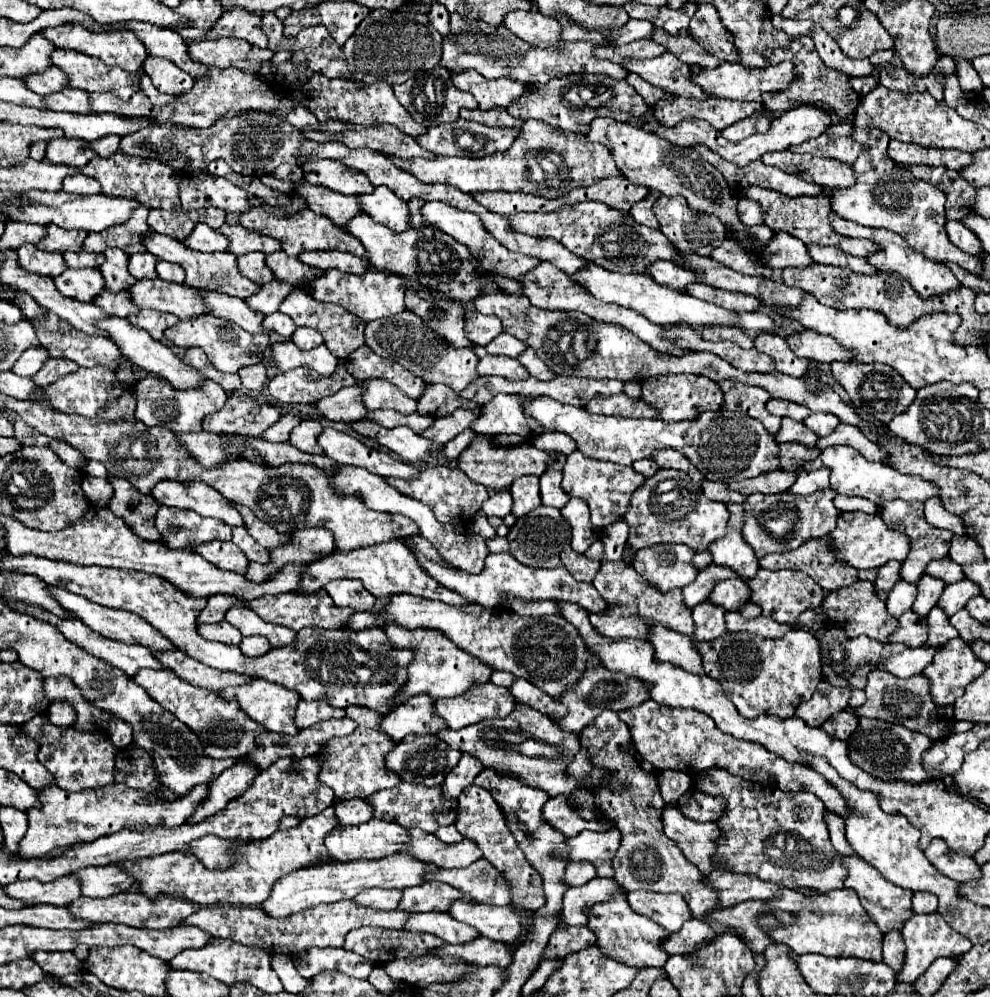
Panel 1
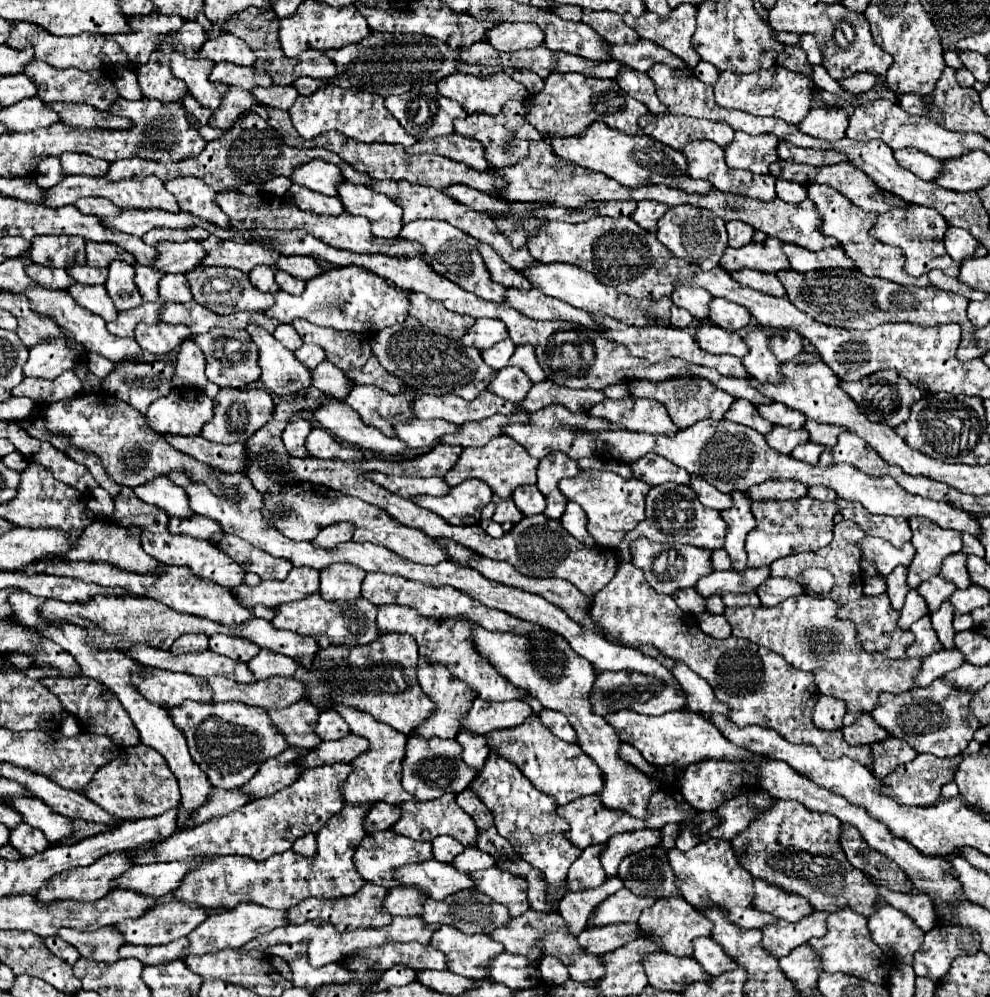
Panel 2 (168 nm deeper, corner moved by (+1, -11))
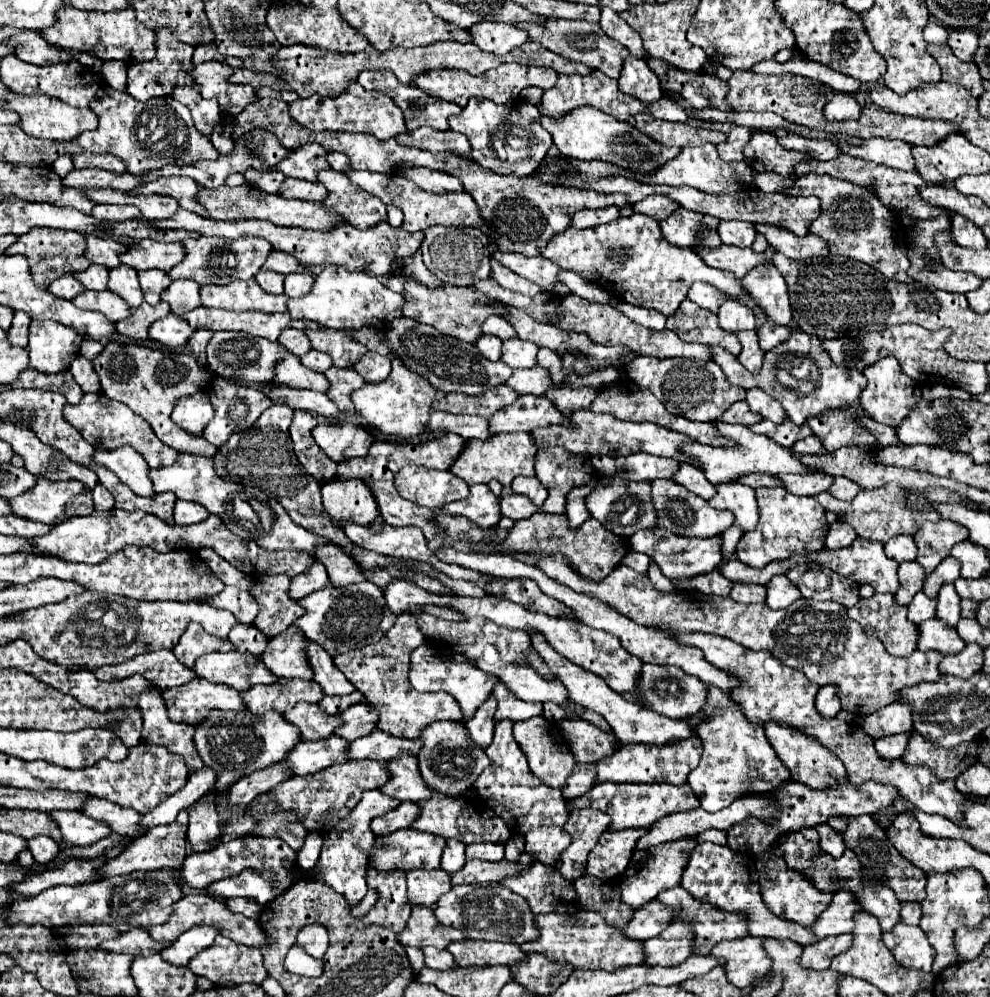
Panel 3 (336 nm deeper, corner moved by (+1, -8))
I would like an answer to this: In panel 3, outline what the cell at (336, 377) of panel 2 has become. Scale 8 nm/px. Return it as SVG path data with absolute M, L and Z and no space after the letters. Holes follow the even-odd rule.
M330 367L324 375L330 381L330 387L328 387L326 395L336 403L336 407L340 411L352 409L352 405L350 405L350 393L354 389L360 389L364 385L364 379L352 367L346 367L346 369Z

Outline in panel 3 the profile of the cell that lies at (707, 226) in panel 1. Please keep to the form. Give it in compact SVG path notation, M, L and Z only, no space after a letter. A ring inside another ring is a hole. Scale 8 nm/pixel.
M682 207L660 223L666 241L676 247L688 247L692 251L718 249L722 245L718 237L718 225L720 219L704 213L694 213Z

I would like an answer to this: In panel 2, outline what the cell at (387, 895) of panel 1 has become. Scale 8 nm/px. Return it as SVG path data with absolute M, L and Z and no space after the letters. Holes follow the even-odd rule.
M394 886L384 900L384 910L392 916L418 916L422 912L422 904L426 902L426 898L428 896L422 896L418 888Z

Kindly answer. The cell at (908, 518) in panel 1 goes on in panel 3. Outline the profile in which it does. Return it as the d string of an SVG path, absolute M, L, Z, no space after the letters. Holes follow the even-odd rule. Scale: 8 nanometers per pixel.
M926 521L914 535L914 541L918 545L916 561L924 567L924 573L930 575L936 569L936 565L950 555L952 545L966 539L968 539L968 531L958 523Z

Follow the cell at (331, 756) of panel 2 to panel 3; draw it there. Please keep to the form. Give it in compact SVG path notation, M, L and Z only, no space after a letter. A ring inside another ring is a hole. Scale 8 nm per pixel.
M374 729L372 733L350 741L346 753L350 759L388 761L388 759L398 757L398 753L402 753L402 751L418 755L420 747L422 747L422 741L418 741L418 739L400 739L400 737L382 733L380 729Z

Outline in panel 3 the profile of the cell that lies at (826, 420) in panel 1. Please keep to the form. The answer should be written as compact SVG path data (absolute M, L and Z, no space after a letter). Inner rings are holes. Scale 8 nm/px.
M842 411L822 413L806 421L812 433L822 441L826 451L836 451L844 445L876 445L876 439L858 423L850 421Z

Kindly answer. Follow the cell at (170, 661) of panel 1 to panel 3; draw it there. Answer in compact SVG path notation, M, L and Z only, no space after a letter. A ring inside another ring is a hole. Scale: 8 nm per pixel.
M278 679L272 685L252 685L250 689L240 691L240 699L254 715L266 711L286 713L300 701L318 703L322 695L322 687L316 681L306 679Z

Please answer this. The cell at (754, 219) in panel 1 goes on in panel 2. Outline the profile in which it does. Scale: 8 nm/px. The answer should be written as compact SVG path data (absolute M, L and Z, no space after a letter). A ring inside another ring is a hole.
M728 222L726 230L728 230L728 244L732 248L742 248L752 242L754 228L750 228L750 224L746 222Z

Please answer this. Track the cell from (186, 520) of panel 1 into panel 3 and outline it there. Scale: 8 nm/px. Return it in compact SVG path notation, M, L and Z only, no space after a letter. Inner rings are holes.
M176 501L174 505L174 521L176 525L196 525L196 523L202 523L208 519L208 511L202 507L202 505L196 505L196 503L190 503L190 501Z

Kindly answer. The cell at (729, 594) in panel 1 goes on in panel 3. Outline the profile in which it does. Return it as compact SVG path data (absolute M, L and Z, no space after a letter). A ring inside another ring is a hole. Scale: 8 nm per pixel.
M734 583L730 597L738 603L764 603L766 587L764 585L740 585Z

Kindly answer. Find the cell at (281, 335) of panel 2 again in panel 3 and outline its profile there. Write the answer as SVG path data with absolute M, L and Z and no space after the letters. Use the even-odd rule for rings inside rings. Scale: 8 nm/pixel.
M294 327L284 329L284 331L280 333L280 339L278 339L278 341L280 341L286 349L290 349L294 355L298 355L298 357L302 357L304 353L308 353L308 351L312 349L312 345L310 345L308 337L304 335L304 331L294 329Z

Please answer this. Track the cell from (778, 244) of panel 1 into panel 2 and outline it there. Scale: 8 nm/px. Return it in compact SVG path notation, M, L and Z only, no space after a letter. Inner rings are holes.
M766 238L766 242L760 242L760 244L750 242L742 248L726 248L720 266L728 272L754 268L754 270L762 270L770 274L790 268L788 258L782 252L782 242L774 238Z

